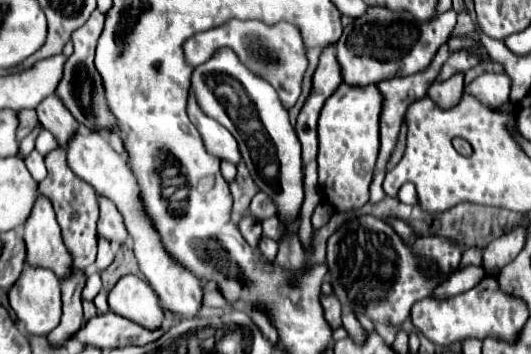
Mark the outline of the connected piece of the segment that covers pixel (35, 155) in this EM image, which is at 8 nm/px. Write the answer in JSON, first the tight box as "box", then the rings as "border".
{"box":[25,151,47,183],"border":[[[33,151],[27,159],[25,159],[25,165],[29,169],[29,173],[33,175],[33,179],[37,183],[41,183],[45,177],[47,177],[47,169],[45,169],[45,157],[39,153],[39,151]]]}

